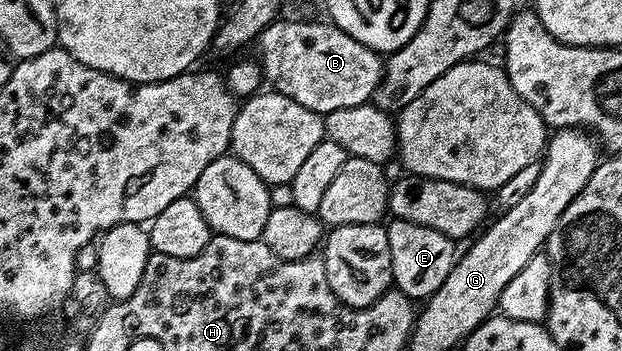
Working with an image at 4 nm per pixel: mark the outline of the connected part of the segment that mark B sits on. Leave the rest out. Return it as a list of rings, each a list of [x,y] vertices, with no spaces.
[[[328,19],[272,21],[257,38],[256,49],[265,81],[287,99],[295,99],[295,103],[322,115],[339,111],[339,107],[366,104],[381,82],[382,54],[359,43],[359,39],[351,39],[347,31]]]

